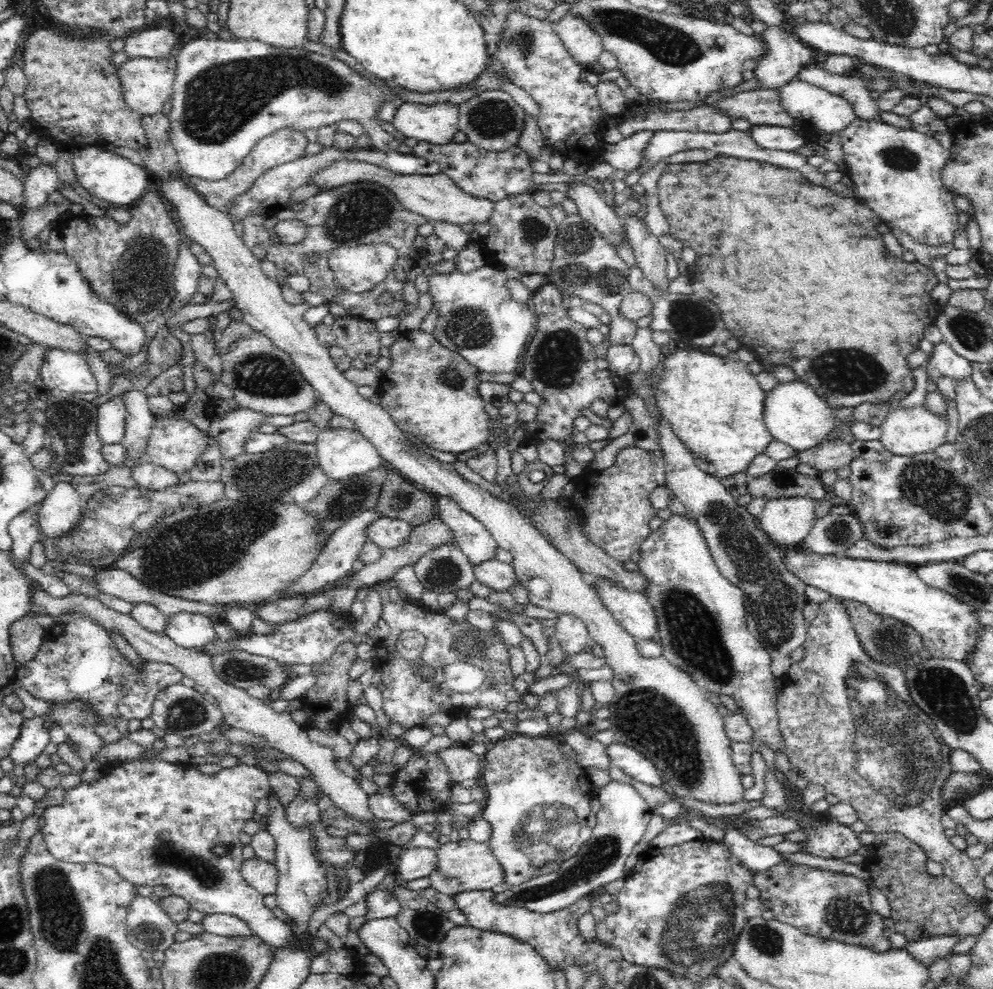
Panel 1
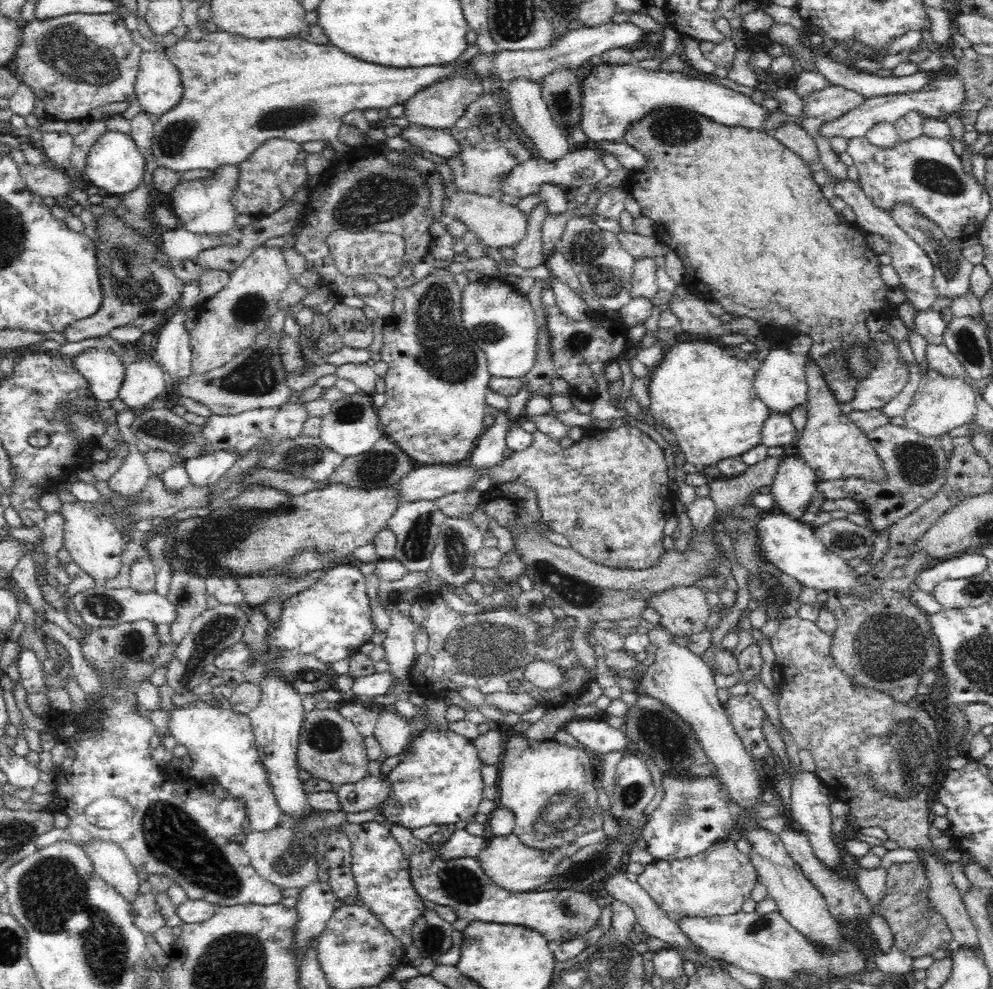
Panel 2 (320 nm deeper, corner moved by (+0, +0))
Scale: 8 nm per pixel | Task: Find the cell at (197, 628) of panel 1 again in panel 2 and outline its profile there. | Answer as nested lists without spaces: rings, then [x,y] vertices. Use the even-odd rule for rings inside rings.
[[[97,583],[92,588],[78,592],[69,601],[76,608],[80,617],[90,627],[107,627],[124,624],[126,622],[138,622],[138,620],[150,620],[153,624],[171,625],[176,620],[176,607],[168,601],[167,596],[158,593],[140,594],[132,587],[106,588],[102,583]]]

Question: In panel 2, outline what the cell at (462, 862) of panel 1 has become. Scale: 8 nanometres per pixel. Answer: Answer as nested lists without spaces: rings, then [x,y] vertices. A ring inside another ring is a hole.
[[[512,833],[507,836],[489,837],[486,846],[478,852],[475,860],[482,867],[484,874],[497,886],[512,892],[527,892],[546,884],[554,876],[554,870],[564,856],[565,853],[558,849],[546,852],[544,849],[527,847]]]

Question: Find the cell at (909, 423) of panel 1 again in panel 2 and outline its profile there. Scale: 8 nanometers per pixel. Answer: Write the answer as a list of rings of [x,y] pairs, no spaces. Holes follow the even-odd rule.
[[[932,368],[921,376],[911,406],[904,414],[904,427],[923,437],[940,437],[943,434],[972,422],[977,413],[976,392],[968,381],[960,377],[946,377]]]

